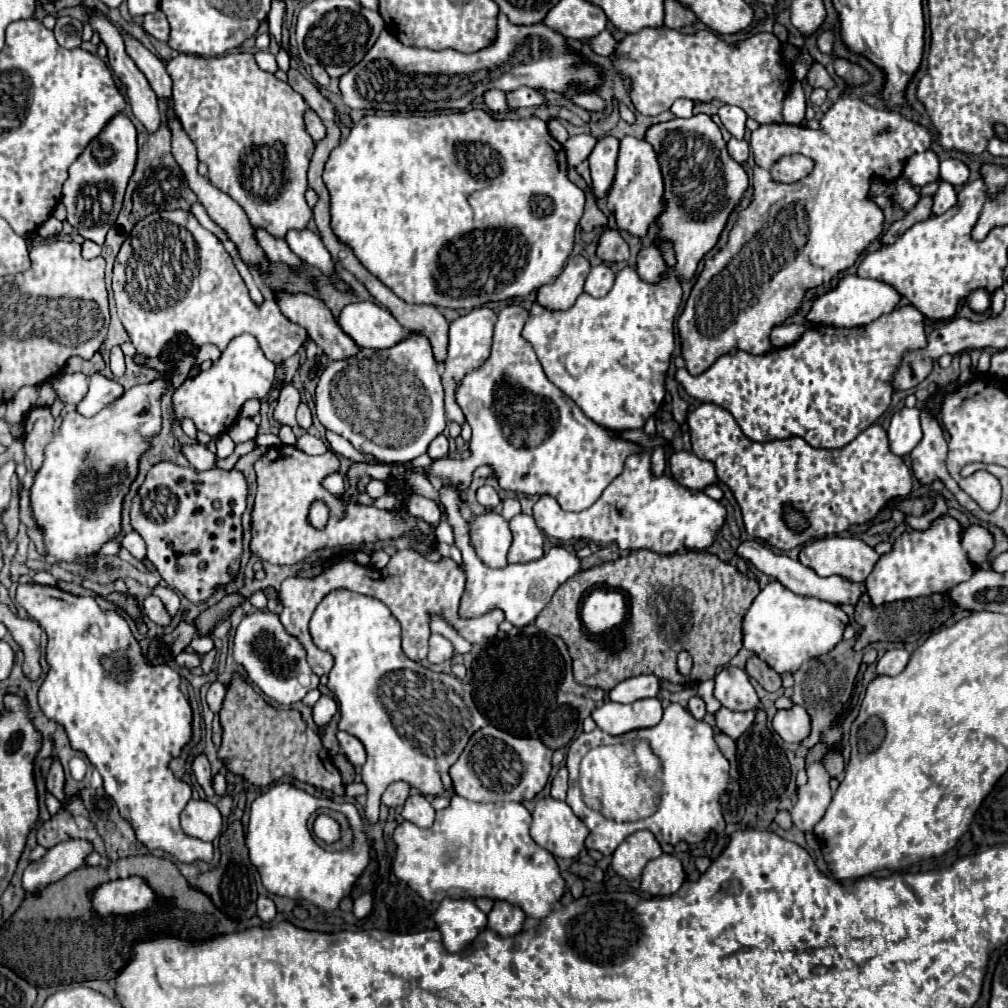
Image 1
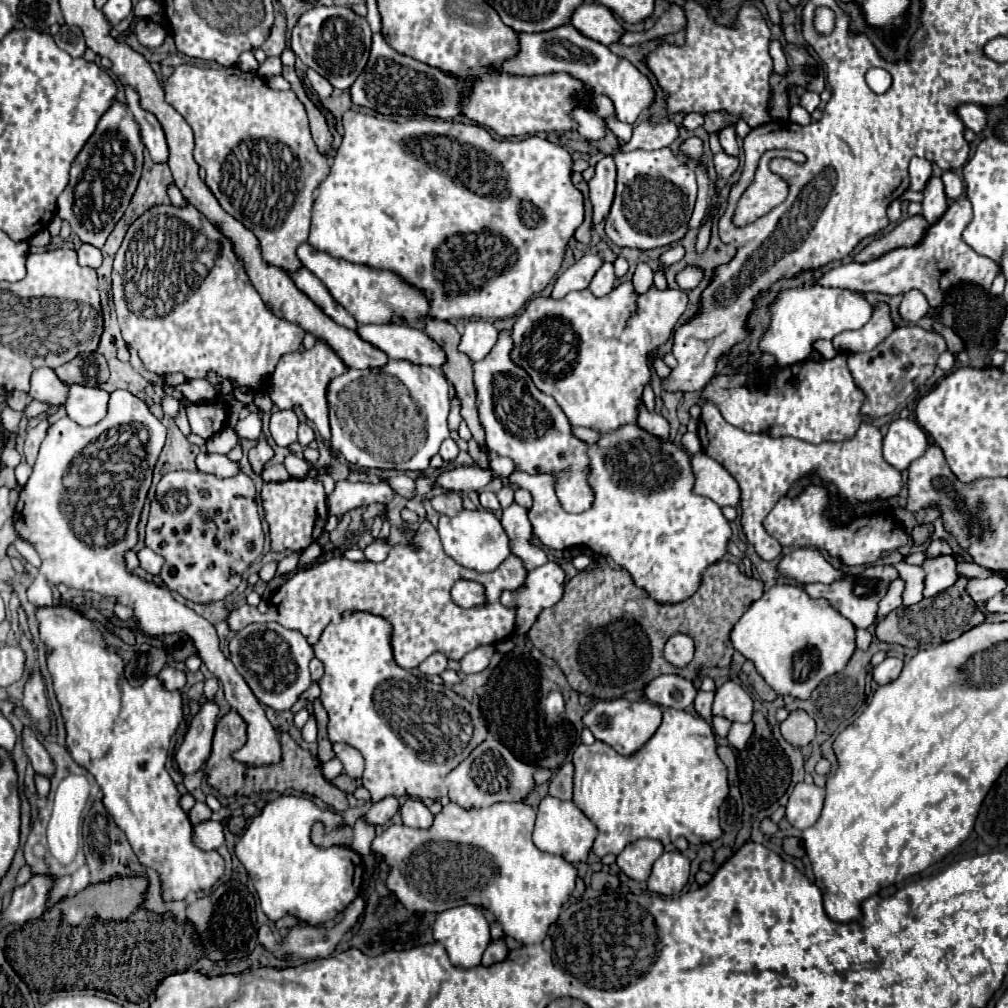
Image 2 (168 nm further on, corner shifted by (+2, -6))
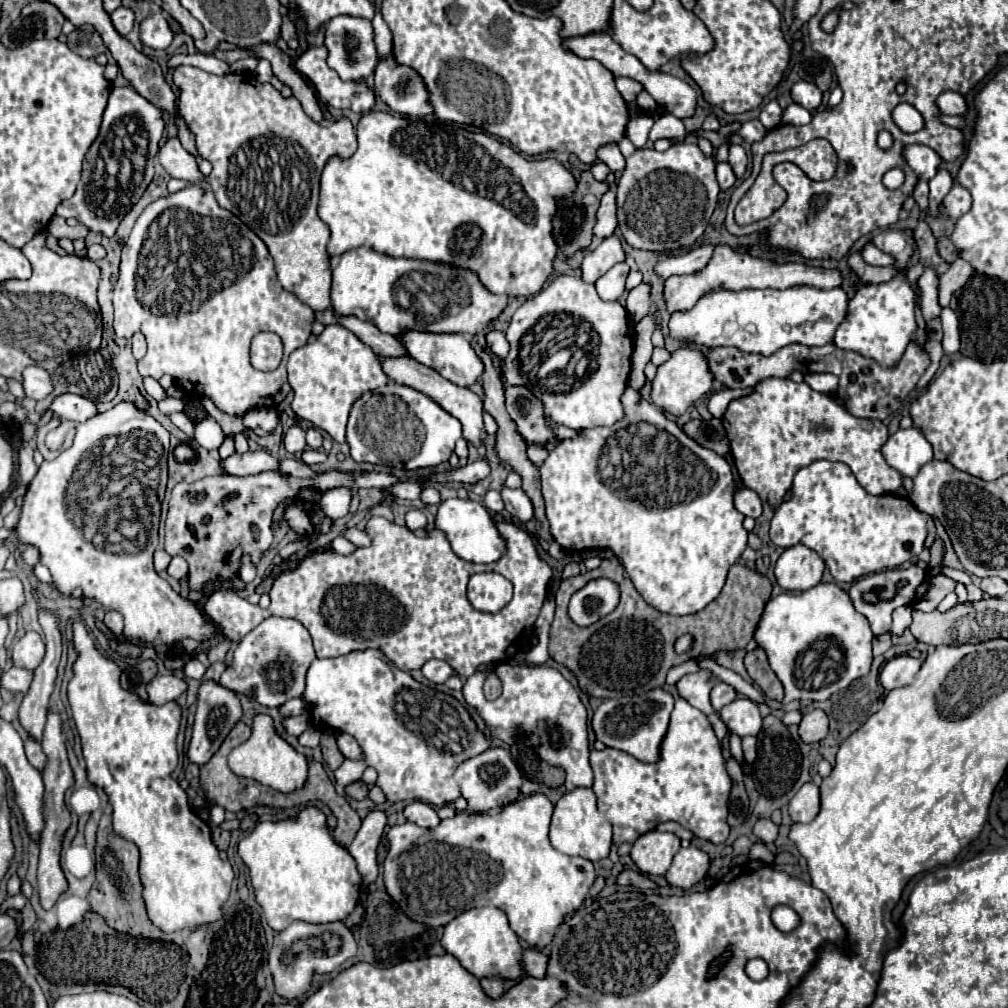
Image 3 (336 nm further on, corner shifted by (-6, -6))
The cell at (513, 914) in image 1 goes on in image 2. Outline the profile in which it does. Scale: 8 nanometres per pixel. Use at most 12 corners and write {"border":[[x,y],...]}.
{"border":[[491,941],[483,953],[483,967],[507,957],[505,941]]}

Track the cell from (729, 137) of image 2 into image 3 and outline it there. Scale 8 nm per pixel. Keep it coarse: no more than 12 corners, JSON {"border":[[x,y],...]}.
{"border":[[741,145],[729,147],[729,163],[743,177],[747,155]]}

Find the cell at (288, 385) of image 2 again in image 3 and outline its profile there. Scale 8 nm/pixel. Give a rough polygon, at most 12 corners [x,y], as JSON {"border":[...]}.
{"border":[[341,325],[287,361],[297,417],[345,441],[351,403],[389,381]]}

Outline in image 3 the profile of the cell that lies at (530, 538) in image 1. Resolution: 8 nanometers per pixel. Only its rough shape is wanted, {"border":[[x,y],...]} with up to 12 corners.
{"border":[[503,487],[505,509],[519,523],[533,519],[523,489]]}

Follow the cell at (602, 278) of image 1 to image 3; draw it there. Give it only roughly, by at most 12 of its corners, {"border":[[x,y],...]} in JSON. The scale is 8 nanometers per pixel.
{"border":[[627,263],[613,265],[595,287],[603,301],[617,301],[625,291]]}

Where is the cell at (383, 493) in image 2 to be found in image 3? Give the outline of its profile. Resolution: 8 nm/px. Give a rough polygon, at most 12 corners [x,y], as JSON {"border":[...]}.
{"border":[[331,489],[321,495],[321,509],[327,517],[347,515],[349,489]]}

